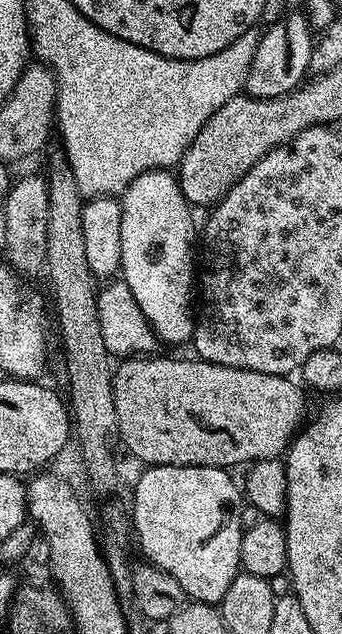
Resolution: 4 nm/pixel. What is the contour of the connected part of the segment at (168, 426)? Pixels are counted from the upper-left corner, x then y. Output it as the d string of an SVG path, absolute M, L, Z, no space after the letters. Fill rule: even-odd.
M158 355L126 358L114 369L113 400L119 441L145 465L200 465L229 469L238 464L249 466L256 460L276 460L289 448L307 419L306 396L293 384L290 376L220 366L201 358L173 360L170 356Z

